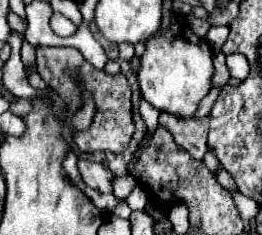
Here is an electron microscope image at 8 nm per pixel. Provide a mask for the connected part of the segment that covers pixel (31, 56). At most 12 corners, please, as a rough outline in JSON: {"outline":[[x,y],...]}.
{"outline":[[26,40],[22,43],[21,59],[25,68],[35,64],[35,48]]}

